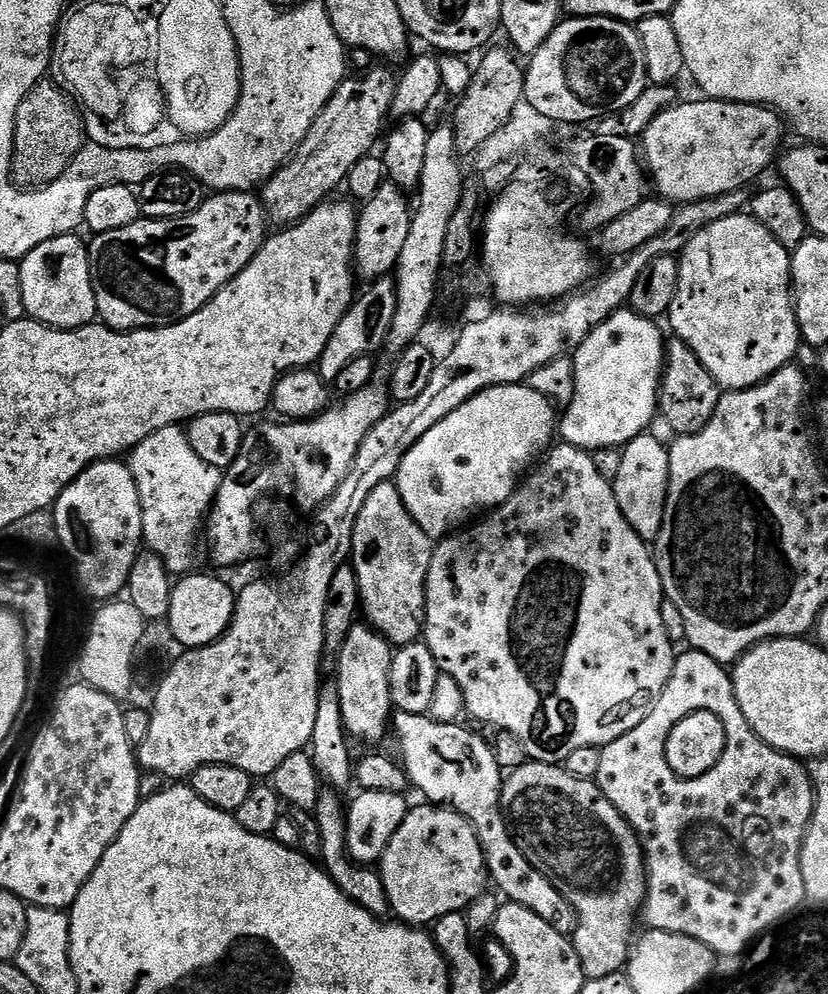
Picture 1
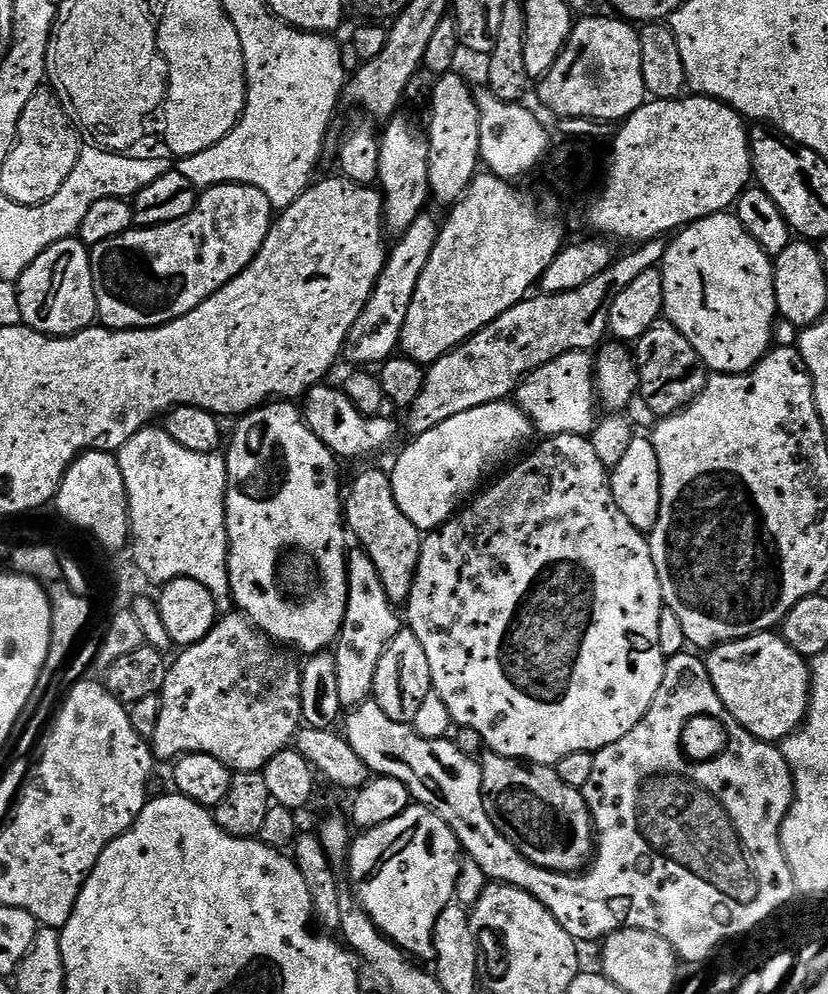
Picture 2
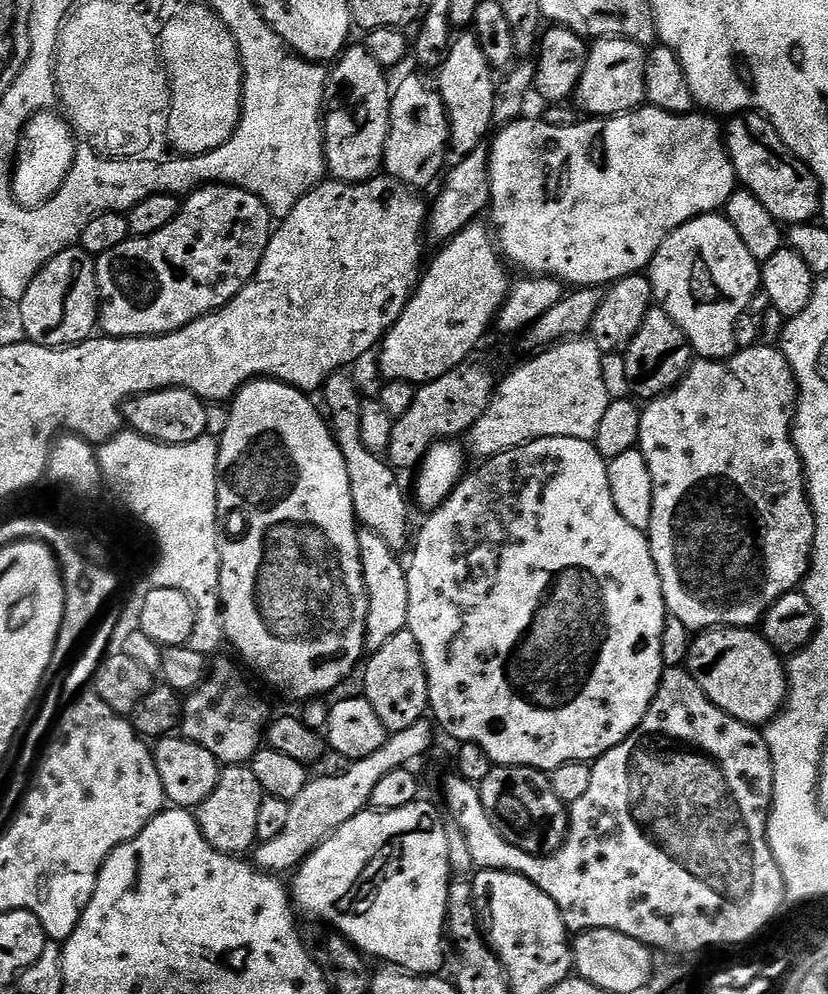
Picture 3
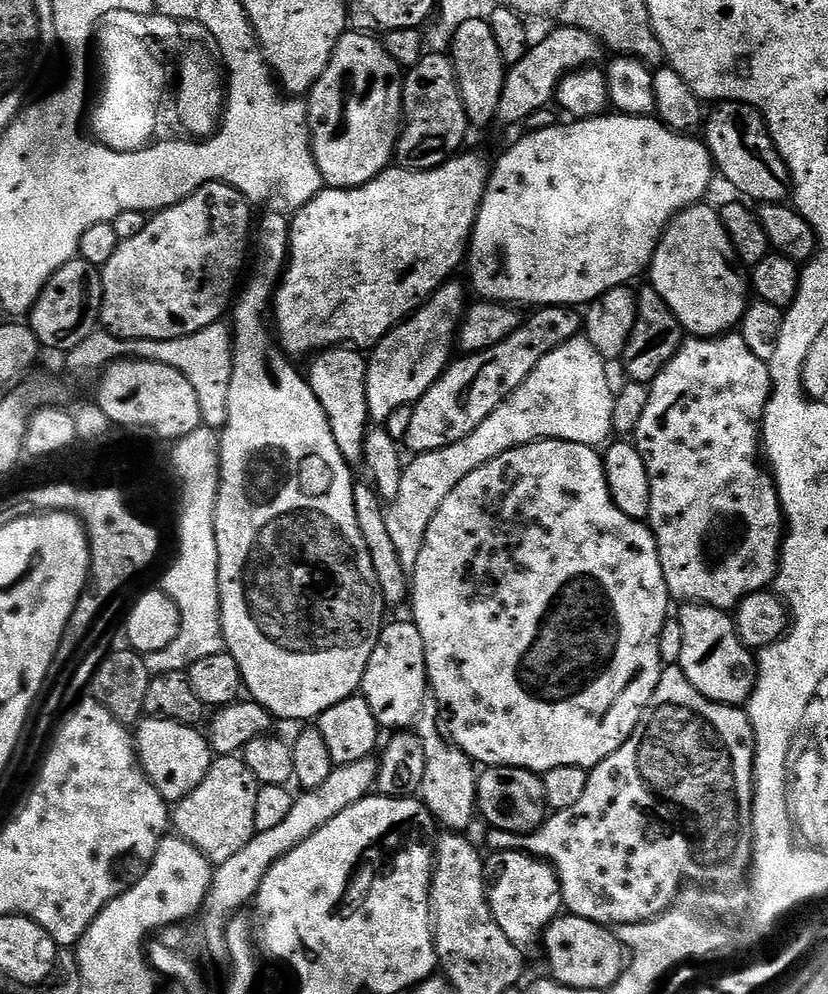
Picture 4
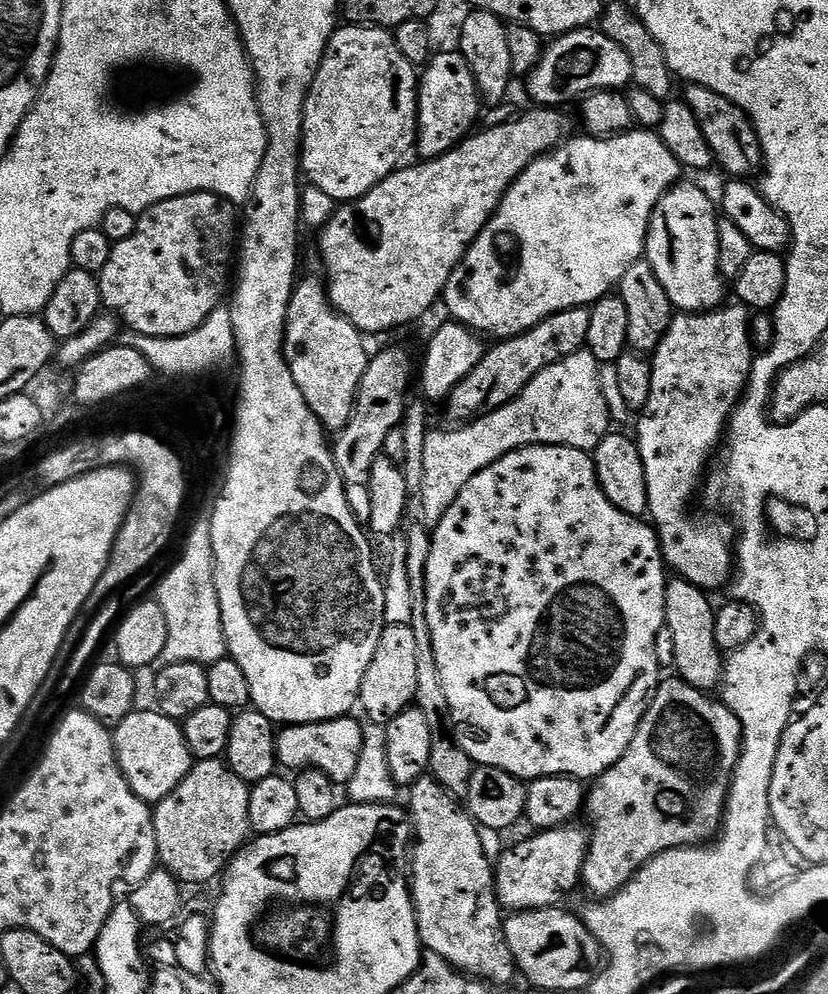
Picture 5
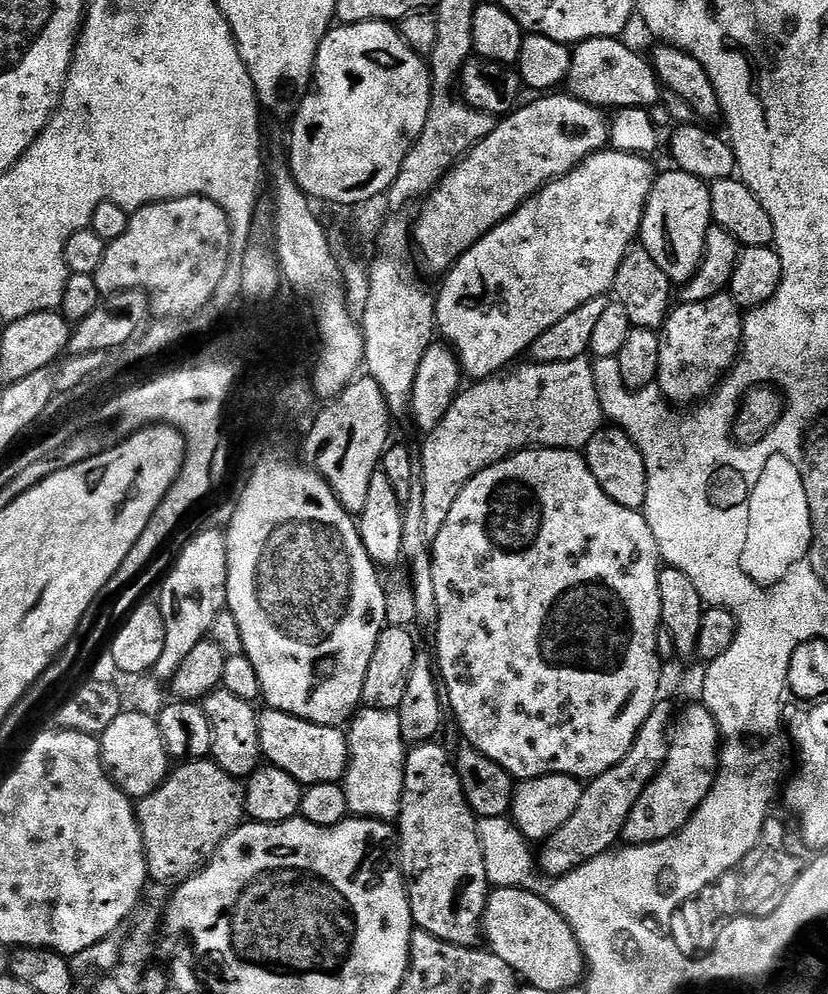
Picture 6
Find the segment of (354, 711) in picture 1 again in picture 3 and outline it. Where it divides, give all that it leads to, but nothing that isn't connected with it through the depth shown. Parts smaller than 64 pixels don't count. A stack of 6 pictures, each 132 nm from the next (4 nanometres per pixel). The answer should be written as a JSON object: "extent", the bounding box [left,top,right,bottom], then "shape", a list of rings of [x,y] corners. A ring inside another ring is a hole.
{"extent":[358,528,410,653],"shape":[[[369,528],[358,531],[358,554],[360,555],[360,576],[366,586],[368,613],[366,614],[364,646],[369,653],[377,652],[394,634],[405,631],[410,614],[410,586],[405,565],[400,564],[397,553],[378,534]]]}

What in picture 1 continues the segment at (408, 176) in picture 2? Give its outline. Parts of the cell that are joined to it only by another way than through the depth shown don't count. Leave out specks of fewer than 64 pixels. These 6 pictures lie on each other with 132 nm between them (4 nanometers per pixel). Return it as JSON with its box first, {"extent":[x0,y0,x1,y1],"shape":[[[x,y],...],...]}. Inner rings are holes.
{"extent":[354,182,412,281],"shape":[[[393,182],[378,186],[378,194],[363,201],[358,212],[354,257],[354,268],[361,281],[382,280],[395,273],[398,258],[402,258],[402,245],[410,234],[412,209],[409,193]]]}

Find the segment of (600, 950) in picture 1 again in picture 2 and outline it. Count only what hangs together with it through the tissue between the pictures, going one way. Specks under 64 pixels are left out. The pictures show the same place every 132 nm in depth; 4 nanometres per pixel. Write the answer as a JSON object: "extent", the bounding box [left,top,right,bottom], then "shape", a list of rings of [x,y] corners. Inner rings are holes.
{"extent":[480,751,594,874],"shape":[[[485,751],[483,755],[480,769],[484,805],[486,814],[490,814],[500,833],[510,842],[514,842],[514,846],[526,859],[552,872],[576,874],[587,868],[594,855],[594,829],[583,791],[574,786],[566,786],[566,782],[558,778],[555,767],[547,764],[529,764],[489,751]]]}

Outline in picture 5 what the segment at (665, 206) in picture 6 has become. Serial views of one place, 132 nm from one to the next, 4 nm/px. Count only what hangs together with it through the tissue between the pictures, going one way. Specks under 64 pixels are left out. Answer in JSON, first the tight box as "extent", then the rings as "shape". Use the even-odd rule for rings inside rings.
{"extent":[646,183,726,312],"shape":[[[684,183],[669,187],[658,202],[648,227],[646,259],[654,266],[654,274],[658,274],[658,282],[662,282],[673,309],[711,312],[726,300],[726,281],[720,274],[718,208],[713,197],[711,200],[698,185]]]}

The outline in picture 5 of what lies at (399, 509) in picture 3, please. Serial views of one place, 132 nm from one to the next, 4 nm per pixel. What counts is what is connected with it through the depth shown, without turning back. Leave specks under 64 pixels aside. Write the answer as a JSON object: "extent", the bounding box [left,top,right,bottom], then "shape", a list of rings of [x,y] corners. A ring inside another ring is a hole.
{"extent":[284,276,370,434],"shape":[[[308,276],[305,280],[303,277],[292,292],[288,320],[284,323],[284,357],[288,359],[288,371],[302,390],[302,398],[306,406],[310,406],[313,416],[318,417],[329,433],[338,434],[348,425],[356,408],[356,391],[362,382],[362,374],[366,374],[370,351],[364,345],[365,333],[359,332],[347,316],[336,311],[328,297],[325,281],[321,277],[320,280],[316,276]]]}

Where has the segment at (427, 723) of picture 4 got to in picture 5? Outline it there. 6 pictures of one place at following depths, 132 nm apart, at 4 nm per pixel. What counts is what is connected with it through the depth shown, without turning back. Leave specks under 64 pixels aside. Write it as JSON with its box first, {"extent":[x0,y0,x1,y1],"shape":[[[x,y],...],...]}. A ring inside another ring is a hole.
{"extent":[402,523,474,798],"shape":[[[409,523],[407,525],[408,540],[405,539],[402,544],[406,550],[406,571],[410,582],[411,597],[413,598],[411,625],[414,634],[418,638],[418,690],[416,691],[415,703],[426,714],[427,720],[430,721],[430,730],[434,734],[434,746],[430,749],[430,762],[432,763],[430,775],[432,779],[440,783],[453,796],[464,798],[468,794],[468,783],[472,777],[474,765],[470,754],[466,754],[466,750],[462,750],[462,746],[457,744],[451,735],[446,734],[446,721],[449,719],[450,702],[446,700],[446,689],[442,686],[442,674],[438,674],[438,658],[434,656],[432,635],[426,620],[426,564],[430,562],[432,532],[427,523],[421,523]]]}

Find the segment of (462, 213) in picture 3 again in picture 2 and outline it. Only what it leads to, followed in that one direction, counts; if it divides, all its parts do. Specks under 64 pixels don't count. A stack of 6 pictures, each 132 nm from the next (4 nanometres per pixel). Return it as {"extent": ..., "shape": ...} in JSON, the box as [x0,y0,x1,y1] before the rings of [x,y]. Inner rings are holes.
{"extent":[343,210,441,366],"shape":[[[425,210],[421,216],[414,218],[414,226],[397,239],[400,241],[391,245],[382,274],[344,343],[343,359],[348,359],[352,366],[379,366],[399,349],[402,326],[406,326],[406,313],[410,310],[410,302],[414,302],[418,278],[422,278],[422,270],[426,270],[430,254],[434,254],[441,225],[439,219],[436,221],[431,216],[431,211]]]}

